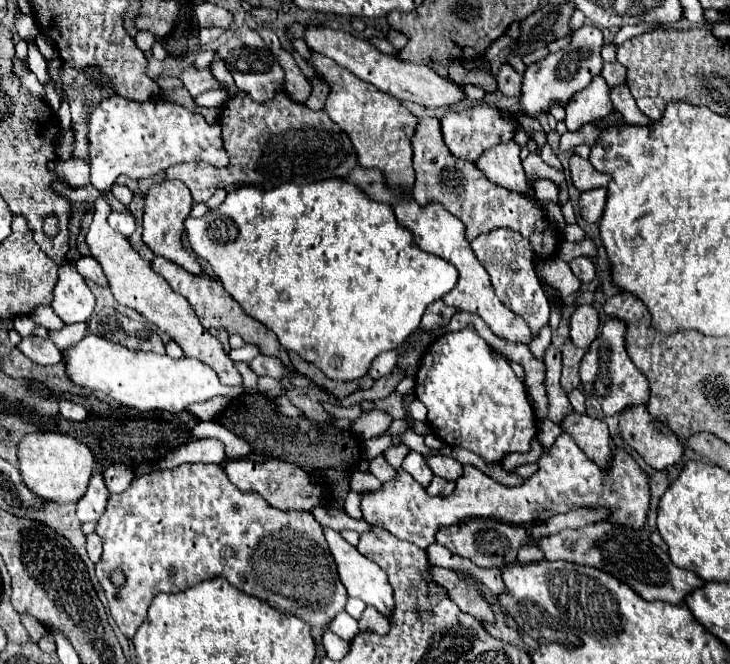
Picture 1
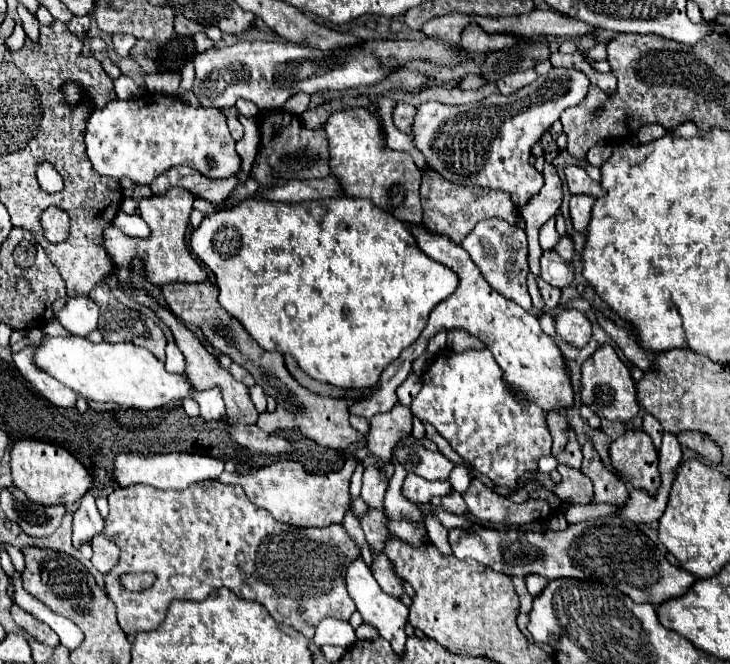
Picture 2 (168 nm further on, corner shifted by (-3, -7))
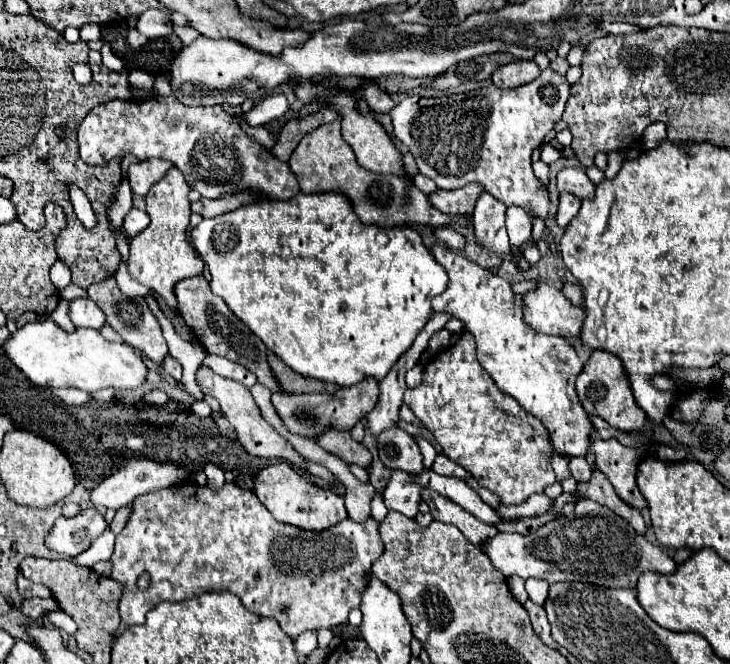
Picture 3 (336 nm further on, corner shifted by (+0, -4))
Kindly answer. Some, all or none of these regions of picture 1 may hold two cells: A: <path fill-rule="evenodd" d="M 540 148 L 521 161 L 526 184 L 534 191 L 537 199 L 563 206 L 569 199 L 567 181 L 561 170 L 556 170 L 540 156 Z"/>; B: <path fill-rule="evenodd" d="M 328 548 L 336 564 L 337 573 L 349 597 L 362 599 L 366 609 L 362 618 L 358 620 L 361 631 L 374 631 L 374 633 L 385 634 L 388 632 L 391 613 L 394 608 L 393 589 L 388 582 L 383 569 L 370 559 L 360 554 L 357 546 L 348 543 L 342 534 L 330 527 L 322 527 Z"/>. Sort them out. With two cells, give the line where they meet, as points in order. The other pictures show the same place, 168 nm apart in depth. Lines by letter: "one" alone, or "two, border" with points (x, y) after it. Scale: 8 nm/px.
A: two, border (533, 189), (533, 185), (539, 179), (553, 180), (560, 190), (558, 195), (559, 204)
B: two, border (366, 606), (373, 606), (380, 613), (390, 618)

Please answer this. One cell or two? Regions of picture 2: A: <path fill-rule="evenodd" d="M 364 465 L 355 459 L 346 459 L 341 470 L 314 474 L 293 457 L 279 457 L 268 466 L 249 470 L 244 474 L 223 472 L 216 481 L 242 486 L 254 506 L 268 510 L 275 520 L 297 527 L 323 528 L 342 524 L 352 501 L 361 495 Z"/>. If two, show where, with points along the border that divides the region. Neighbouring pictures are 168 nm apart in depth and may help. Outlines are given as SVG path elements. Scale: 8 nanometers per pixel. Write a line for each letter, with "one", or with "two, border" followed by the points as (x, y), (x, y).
A: two, border (358, 463), (348, 482), (348, 496), (351, 502)

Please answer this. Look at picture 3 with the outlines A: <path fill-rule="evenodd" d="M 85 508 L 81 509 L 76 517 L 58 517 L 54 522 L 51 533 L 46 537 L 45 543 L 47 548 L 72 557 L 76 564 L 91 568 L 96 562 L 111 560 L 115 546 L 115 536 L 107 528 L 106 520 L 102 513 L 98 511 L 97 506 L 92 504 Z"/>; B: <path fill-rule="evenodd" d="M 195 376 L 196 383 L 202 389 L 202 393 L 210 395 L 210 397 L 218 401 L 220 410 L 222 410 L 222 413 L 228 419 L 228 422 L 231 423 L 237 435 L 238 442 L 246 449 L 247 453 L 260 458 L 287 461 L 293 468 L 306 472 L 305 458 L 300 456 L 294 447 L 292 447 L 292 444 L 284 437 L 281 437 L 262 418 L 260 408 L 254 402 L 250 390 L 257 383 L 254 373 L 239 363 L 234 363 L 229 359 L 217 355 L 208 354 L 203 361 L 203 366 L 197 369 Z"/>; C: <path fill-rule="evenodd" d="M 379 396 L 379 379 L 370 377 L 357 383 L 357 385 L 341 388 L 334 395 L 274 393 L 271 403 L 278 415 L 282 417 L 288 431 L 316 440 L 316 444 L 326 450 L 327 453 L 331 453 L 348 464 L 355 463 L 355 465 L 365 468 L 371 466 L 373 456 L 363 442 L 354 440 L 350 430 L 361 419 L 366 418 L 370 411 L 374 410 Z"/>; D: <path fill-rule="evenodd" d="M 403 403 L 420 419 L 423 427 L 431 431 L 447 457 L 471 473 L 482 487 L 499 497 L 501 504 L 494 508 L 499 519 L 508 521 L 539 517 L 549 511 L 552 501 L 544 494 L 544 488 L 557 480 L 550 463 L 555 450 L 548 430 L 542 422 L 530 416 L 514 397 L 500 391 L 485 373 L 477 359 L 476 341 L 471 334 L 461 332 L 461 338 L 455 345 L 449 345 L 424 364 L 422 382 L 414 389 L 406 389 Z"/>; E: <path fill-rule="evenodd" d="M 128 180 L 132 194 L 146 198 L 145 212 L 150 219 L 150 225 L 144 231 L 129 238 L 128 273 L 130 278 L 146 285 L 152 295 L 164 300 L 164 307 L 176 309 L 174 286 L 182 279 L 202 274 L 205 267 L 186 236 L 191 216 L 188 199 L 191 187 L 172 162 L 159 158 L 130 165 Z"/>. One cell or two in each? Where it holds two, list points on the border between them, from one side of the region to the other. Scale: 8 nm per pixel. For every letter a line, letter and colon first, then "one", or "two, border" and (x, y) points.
A: two, border (107, 528), (88, 547), (73, 558)
B: two, border (203, 366), (208, 366), (222, 376), (238, 380), (249, 389)
C: two, border (349, 431), (327, 427), (315, 439)
D: two, border (543, 492), (535, 492), (517, 504), (501, 504)
E: two, border (174, 168), (170, 168), (147, 191), (145, 196)

